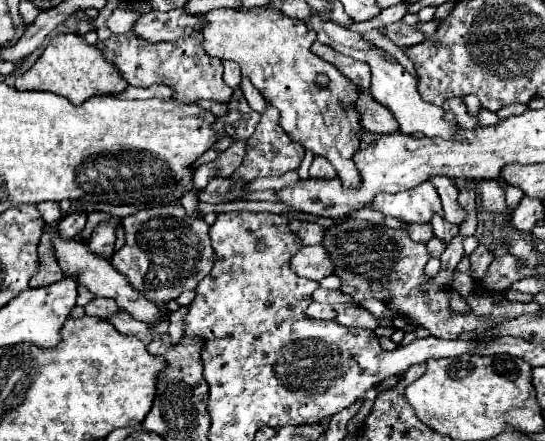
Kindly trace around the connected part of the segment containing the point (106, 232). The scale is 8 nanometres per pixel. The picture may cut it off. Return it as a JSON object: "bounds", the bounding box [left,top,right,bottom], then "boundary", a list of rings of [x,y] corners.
{"bounds":[87,217,119,255],"boundary":[[[113,217],[111,221],[105,221],[105,223],[99,223],[99,227],[95,227],[91,239],[87,241],[89,249],[95,253],[95,255],[113,255],[115,253],[115,239],[117,239],[117,227],[119,227],[119,221],[117,217]]]}

